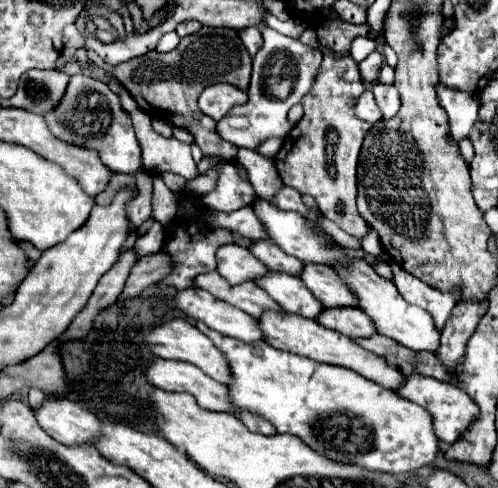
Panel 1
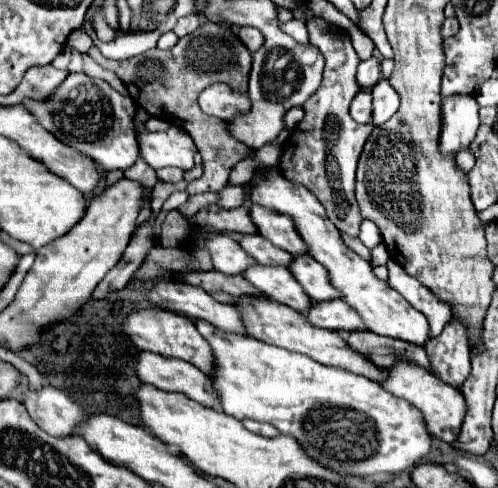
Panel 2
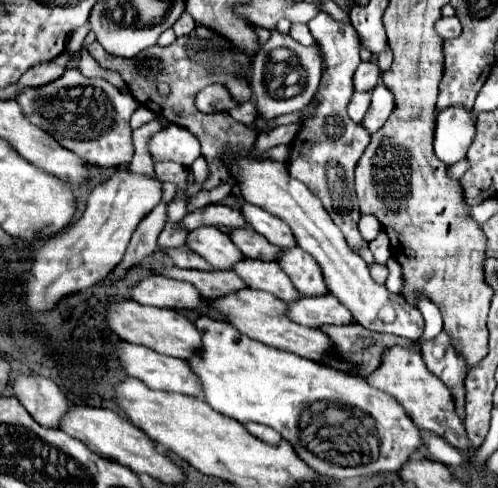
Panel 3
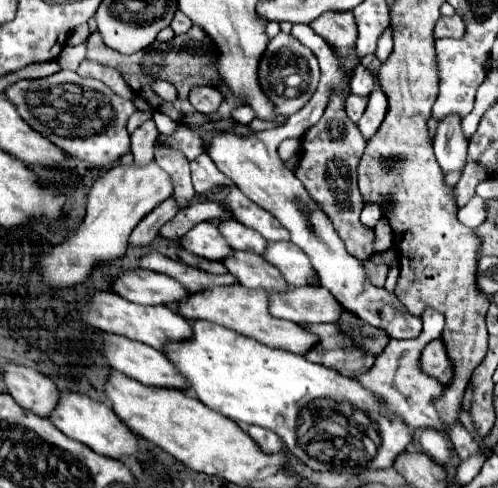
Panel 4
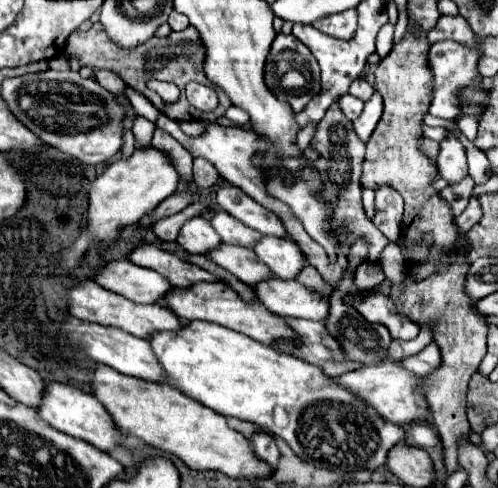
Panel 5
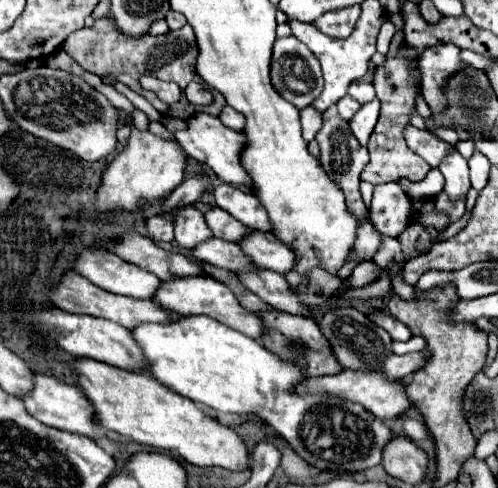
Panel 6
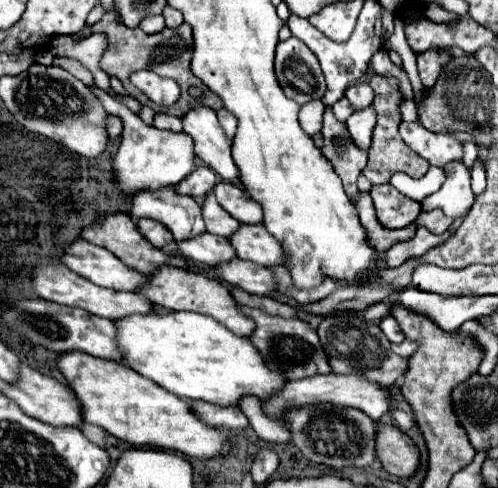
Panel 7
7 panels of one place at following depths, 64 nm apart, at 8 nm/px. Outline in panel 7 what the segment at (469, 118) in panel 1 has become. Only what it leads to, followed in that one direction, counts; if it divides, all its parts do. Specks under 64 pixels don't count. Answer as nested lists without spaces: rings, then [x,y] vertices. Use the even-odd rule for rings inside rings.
[[[460,160],[446,164],[442,170],[446,172],[446,182],[436,194],[422,202],[422,210],[442,208],[446,216],[460,220],[474,204],[474,192],[470,190],[470,170]]]

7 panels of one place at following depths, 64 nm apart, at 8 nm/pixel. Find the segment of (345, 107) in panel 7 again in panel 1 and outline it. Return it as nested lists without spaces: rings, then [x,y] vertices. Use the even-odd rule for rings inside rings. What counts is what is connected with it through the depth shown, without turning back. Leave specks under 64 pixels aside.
[[[366,90],[366,92],[358,98],[358,102],[356,102],[356,116],[362,118],[362,120],[366,120],[366,122],[370,122],[370,124],[382,120],[380,108],[378,108],[374,96],[372,96],[372,90]]]

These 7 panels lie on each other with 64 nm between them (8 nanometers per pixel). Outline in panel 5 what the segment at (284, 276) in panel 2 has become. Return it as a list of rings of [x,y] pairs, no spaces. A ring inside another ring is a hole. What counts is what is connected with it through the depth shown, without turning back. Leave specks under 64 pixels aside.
[[[222,244],[218,250],[212,250],[206,256],[214,260],[218,266],[232,272],[240,282],[244,282],[250,288],[260,284],[260,280],[272,280],[274,276],[272,270],[266,268],[266,264],[258,260],[252,248]]]

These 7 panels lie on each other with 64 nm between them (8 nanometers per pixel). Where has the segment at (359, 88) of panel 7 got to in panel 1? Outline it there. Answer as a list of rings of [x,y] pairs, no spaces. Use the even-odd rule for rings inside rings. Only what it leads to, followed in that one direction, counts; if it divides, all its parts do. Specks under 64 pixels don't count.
[[[378,50],[370,52],[370,54],[358,64],[362,78],[364,78],[366,82],[374,82],[374,80],[378,78],[378,72],[380,72],[380,68],[382,68],[382,62],[384,62],[382,52],[378,52]]]

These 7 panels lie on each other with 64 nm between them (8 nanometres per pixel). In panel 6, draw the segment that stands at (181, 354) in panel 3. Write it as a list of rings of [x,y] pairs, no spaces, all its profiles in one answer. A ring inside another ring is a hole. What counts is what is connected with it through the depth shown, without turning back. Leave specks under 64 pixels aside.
[[[68,272],[62,278],[60,286],[50,292],[50,298],[64,312],[106,318],[106,320],[122,324],[128,330],[134,330],[138,324],[144,324],[144,322],[156,322],[156,324],[170,322],[170,316],[166,314],[166,310],[162,306],[158,306],[154,300],[134,300],[134,298],[128,298],[128,296],[118,296],[118,294],[112,294],[112,292],[104,292],[102,288],[96,288],[88,278],[76,274],[76,272]]]

